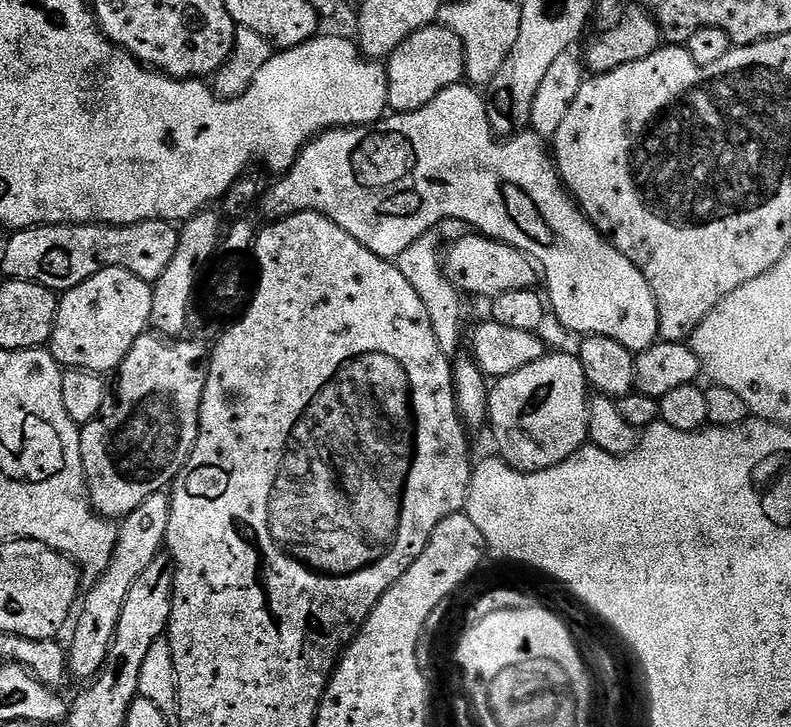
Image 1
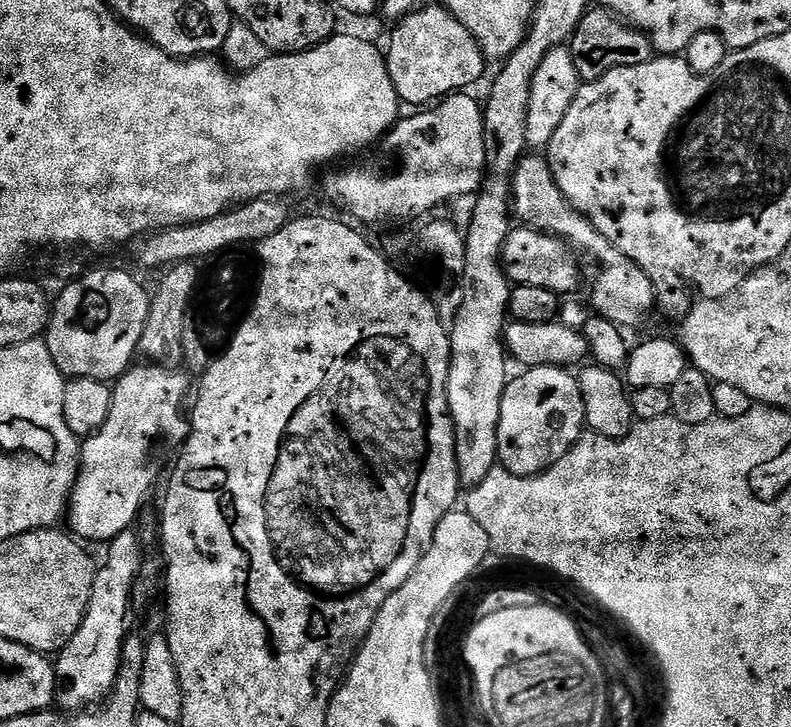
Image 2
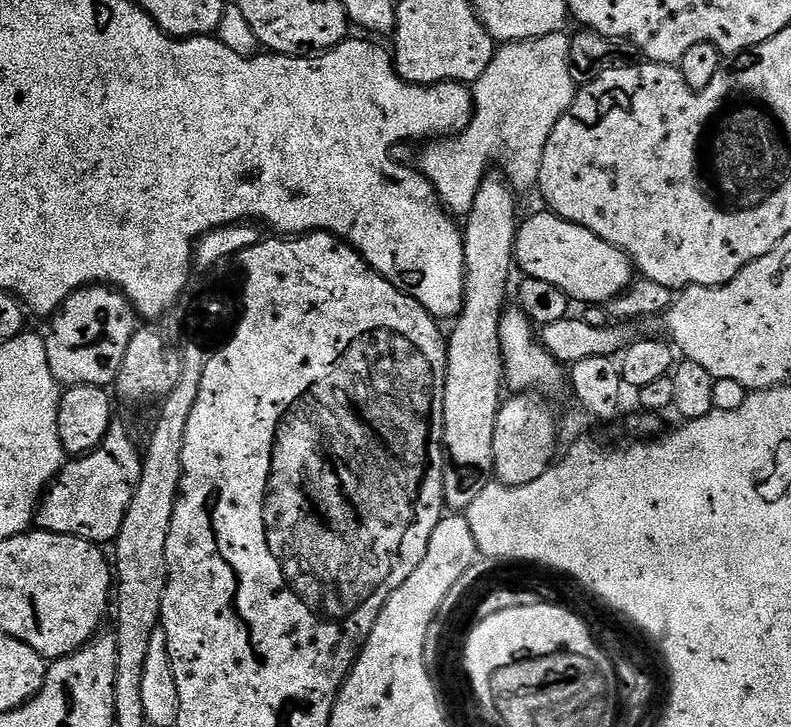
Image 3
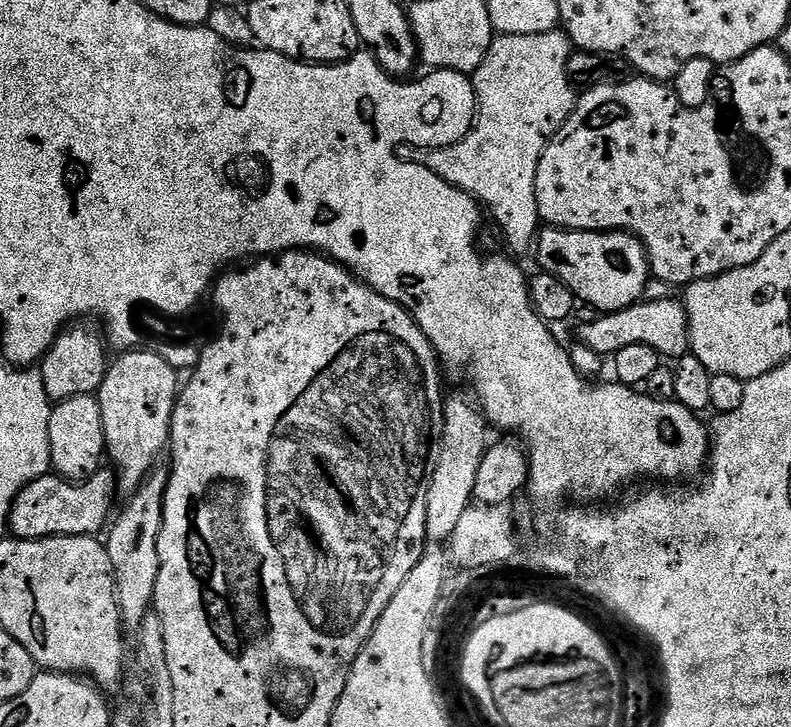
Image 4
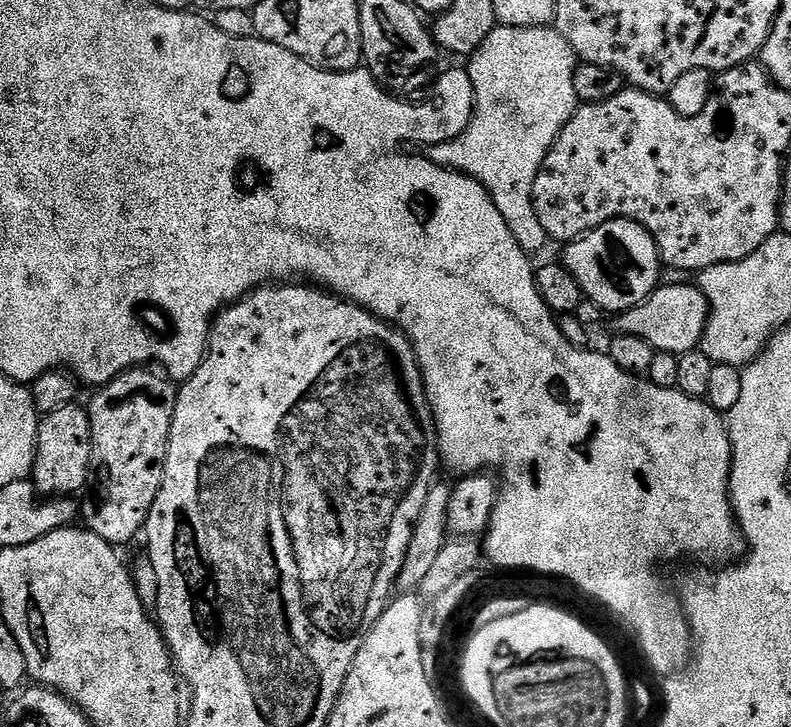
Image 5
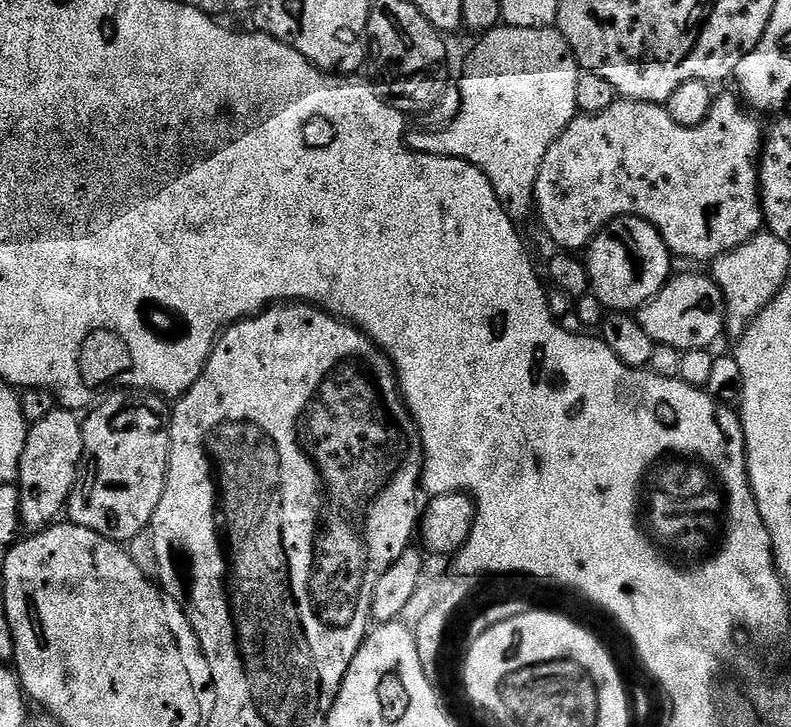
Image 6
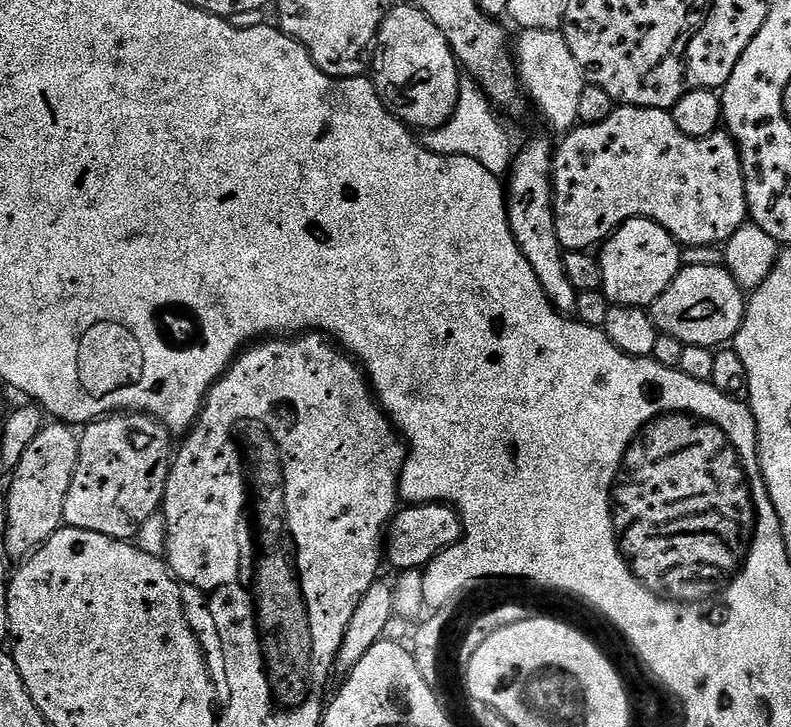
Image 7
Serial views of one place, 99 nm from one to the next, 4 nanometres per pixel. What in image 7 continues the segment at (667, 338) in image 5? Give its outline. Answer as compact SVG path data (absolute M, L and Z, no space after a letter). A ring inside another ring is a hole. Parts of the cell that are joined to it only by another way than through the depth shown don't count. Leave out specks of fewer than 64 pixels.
M716 264L681 267L674 282L670 282L667 290L650 306L657 332L678 338L684 345L693 344L713 350L735 341L744 321L746 292L738 286L727 268Z

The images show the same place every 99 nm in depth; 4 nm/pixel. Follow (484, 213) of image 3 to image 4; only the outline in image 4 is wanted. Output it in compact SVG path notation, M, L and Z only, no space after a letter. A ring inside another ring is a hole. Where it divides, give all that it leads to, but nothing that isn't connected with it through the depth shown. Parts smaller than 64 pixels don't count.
M449 395L444 401L444 433L440 443L440 457L438 466L434 466L434 478L430 478L430 494L426 494L426 534L428 540L436 543L433 544L436 546L440 546L443 540L444 543L451 541L462 514L466 514L466 510L472 507L476 495L474 482L478 482L478 466L482 466L482 458L490 444L490 428L484 414L471 399L469 400L464 396Z

